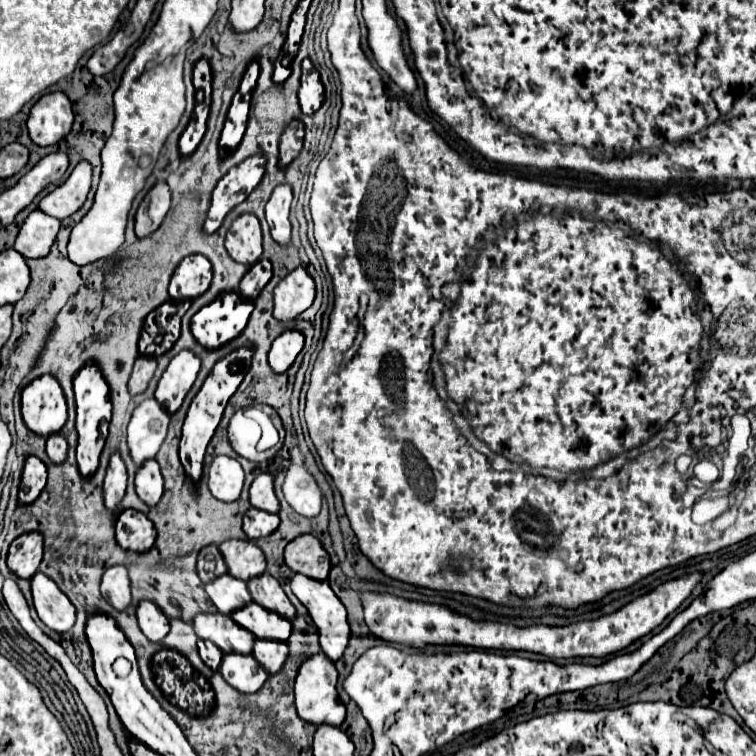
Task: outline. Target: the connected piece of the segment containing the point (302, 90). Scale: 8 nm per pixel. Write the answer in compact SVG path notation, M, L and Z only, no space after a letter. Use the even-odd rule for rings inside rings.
M309 58L302 61L301 68L302 74L298 90L299 104L304 114L312 115L324 102L325 88L320 80L319 73Z

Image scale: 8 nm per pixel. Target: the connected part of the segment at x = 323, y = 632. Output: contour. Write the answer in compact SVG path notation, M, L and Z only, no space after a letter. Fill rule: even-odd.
M294 574L294 578L290 580L290 588L298 596L298 600L308 608L308 612L310 612L310 616L312 616L316 628L318 628L322 652L332 662L336 662L344 654L344 650L348 646L348 640L350 640L350 626L348 626L348 620L346 620L346 608L344 608L344 604L334 594L334 590L330 588L328 582L318 582L318 580L306 578L302 574Z

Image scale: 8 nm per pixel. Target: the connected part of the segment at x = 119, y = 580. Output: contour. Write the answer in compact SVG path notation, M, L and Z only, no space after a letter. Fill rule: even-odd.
M112 566L106 570L102 584L100 584L102 596L118 610L124 610L132 602L130 592L130 576L126 566Z

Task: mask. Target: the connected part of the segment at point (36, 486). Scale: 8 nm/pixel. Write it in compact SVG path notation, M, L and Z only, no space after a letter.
M28 456L26 464L24 464L24 472L22 472L20 492L18 492L20 504L34 502L40 496L40 492L44 490L46 478L48 478L46 464L40 458L36 458L36 456Z

